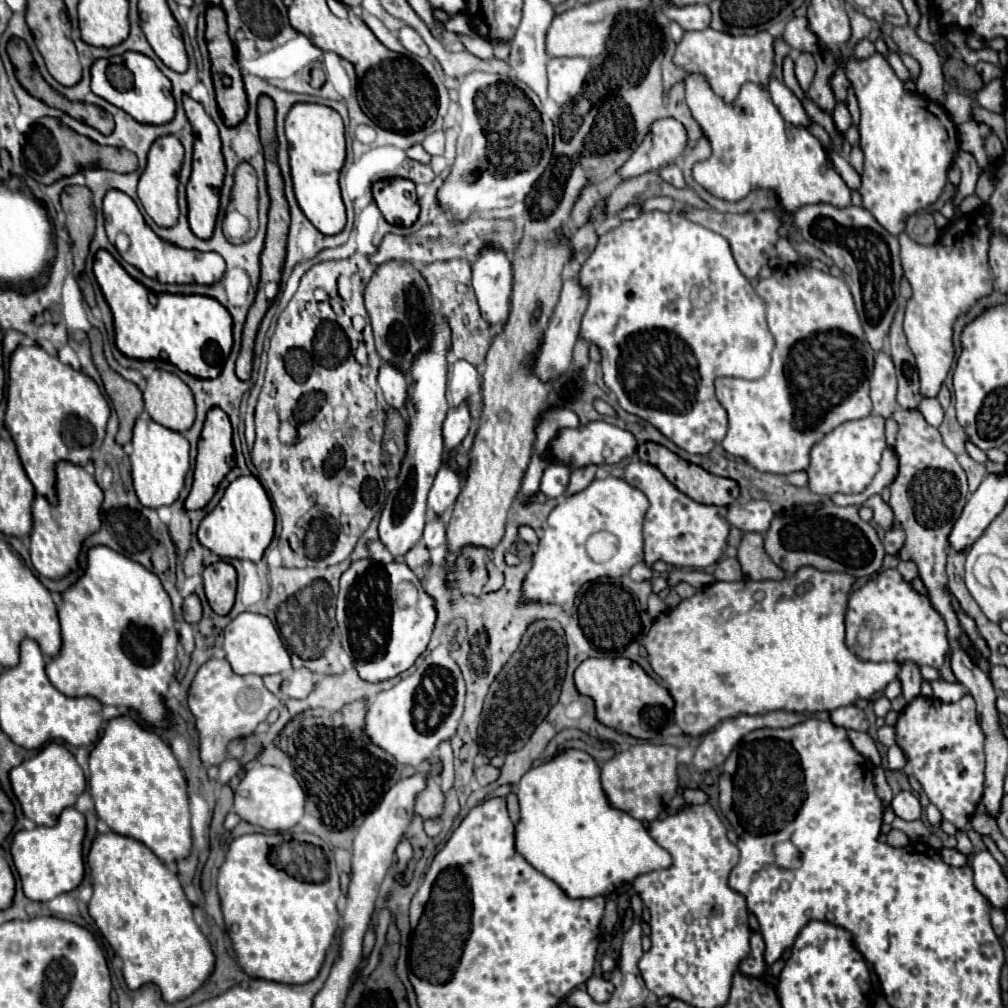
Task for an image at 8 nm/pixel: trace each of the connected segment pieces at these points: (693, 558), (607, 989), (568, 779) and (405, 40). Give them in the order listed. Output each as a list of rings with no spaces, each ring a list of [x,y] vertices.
[[[631,461],[623,469],[623,479],[629,485],[643,491],[651,503],[644,520],[649,521],[649,527],[643,527],[643,563],[647,567],[651,567],[655,561],[663,561],[675,567],[705,569],[721,559],[721,555],[727,549],[727,537],[731,531],[729,521],[725,521],[727,507],[695,503],[691,497],[687,497],[675,485],[671,485],[657,467],[643,461]]]
[[[591,977],[589,981],[587,981],[587,993],[595,999],[595,1001],[607,1001],[609,999],[609,995],[613,993],[613,983],[611,981],[605,981],[603,977]]]
[[[567,749],[551,761],[527,771],[519,781],[517,797],[521,805],[521,821],[515,825],[517,851],[573,899],[609,895],[613,889],[633,881],[641,873],[671,865],[671,855],[649,837],[641,821],[609,805],[601,789],[599,765],[583,751]]]
[[[401,27],[401,31],[399,31],[399,41],[401,41],[401,45],[409,51],[409,53],[413,53],[413,55],[419,55],[419,57],[429,57],[429,49],[427,49],[427,45],[423,43],[423,39],[417,35],[417,31],[415,29],[411,29],[411,27]]]

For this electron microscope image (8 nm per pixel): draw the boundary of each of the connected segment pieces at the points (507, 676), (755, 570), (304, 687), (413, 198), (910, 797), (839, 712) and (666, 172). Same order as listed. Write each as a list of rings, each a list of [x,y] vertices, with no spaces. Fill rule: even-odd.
[[[557,621],[531,623],[519,649],[507,661],[503,671],[491,685],[485,699],[481,727],[479,727],[479,751],[489,759],[495,755],[507,755],[521,749],[531,737],[533,729],[545,719],[549,709],[557,703],[561,683],[567,667],[567,645],[563,627]]]
[[[745,533],[741,545],[737,547],[737,559],[743,567],[745,577],[753,581],[763,579],[783,579],[785,573],[771,561],[771,557],[763,549],[763,537],[759,533]]]
[[[297,669],[281,683],[281,693],[289,699],[305,699],[313,689],[313,673],[309,669]]]
[[[401,177],[383,179],[373,185],[373,199],[391,225],[411,227],[419,215],[419,203],[413,181]]]
[[[911,791],[897,793],[891,801],[891,809],[895,811],[897,817],[901,817],[905,821],[915,821],[921,817],[921,803]]]
[[[847,705],[847,707],[839,707],[835,711],[831,711],[829,715],[831,723],[837,727],[845,727],[845,729],[855,729],[855,731],[867,731],[869,729],[869,719],[863,713],[863,709],[859,709],[857,705]]]
[[[675,163],[661,167],[661,179],[663,179],[663,181],[669,181],[673,187],[685,187],[681,169],[679,169]]]

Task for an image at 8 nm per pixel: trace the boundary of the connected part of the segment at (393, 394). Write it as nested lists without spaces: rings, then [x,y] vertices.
[[[385,363],[381,369],[379,369],[379,387],[383,391],[383,397],[387,401],[389,407],[393,409],[403,409],[405,407],[405,397],[407,397],[407,385],[405,385],[405,377],[403,373]]]

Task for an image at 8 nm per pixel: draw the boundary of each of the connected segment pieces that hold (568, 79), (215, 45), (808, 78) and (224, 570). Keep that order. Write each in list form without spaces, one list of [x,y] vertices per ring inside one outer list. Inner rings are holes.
[[[561,57],[549,59],[549,97],[563,105],[573,99],[589,73],[589,59],[585,57]]]
[[[209,7],[207,9],[205,39],[207,39],[207,49],[209,49],[209,55],[211,55],[211,73],[213,73],[213,85],[215,85],[215,93],[217,93],[219,111],[223,115],[225,125],[235,127],[247,115],[247,95],[245,95],[239,65],[237,65],[237,59],[235,59],[235,49],[233,49],[233,43],[229,41],[229,35],[227,35],[225,13],[223,13],[221,7]]]
[[[799,53],[795,57],[795,77],[806,92],[811,85],[816,72],[816,62],[811,53]]]
[[[225,561],[207,565],[203,571],[203,581],[205,581],[205,595],[211,609],[217,615],[227,615],[233,607],[235,587],[237,587],[237,575],[233,565]]]

